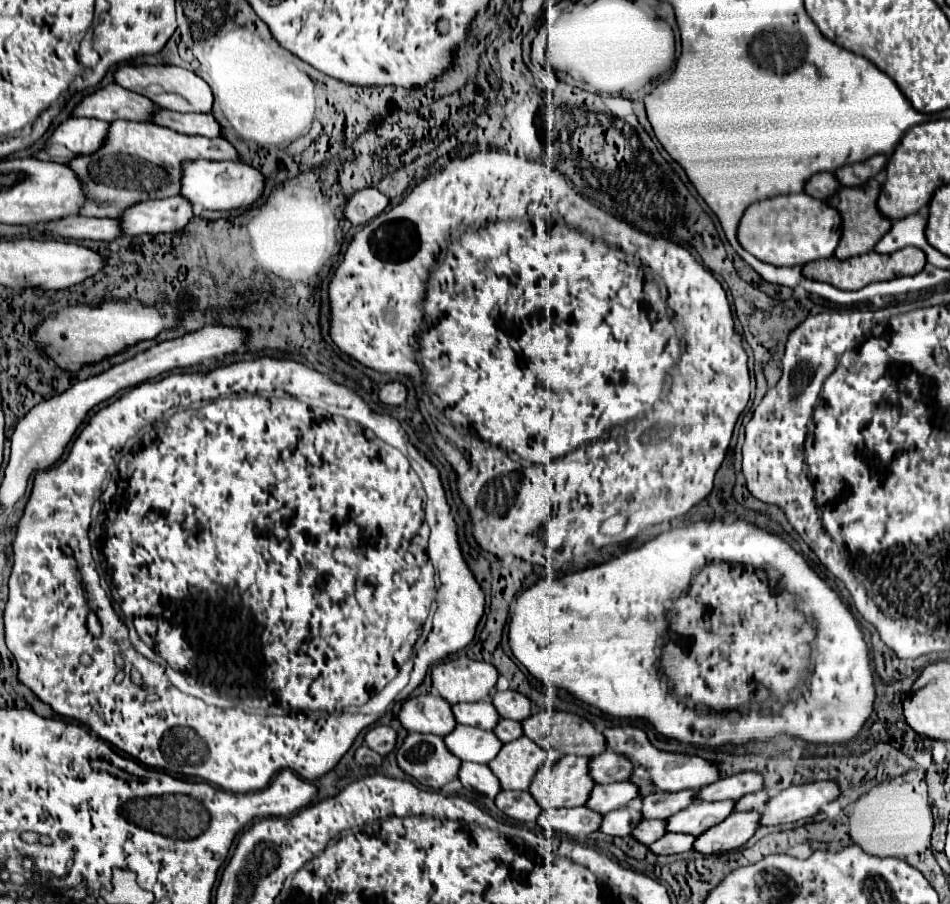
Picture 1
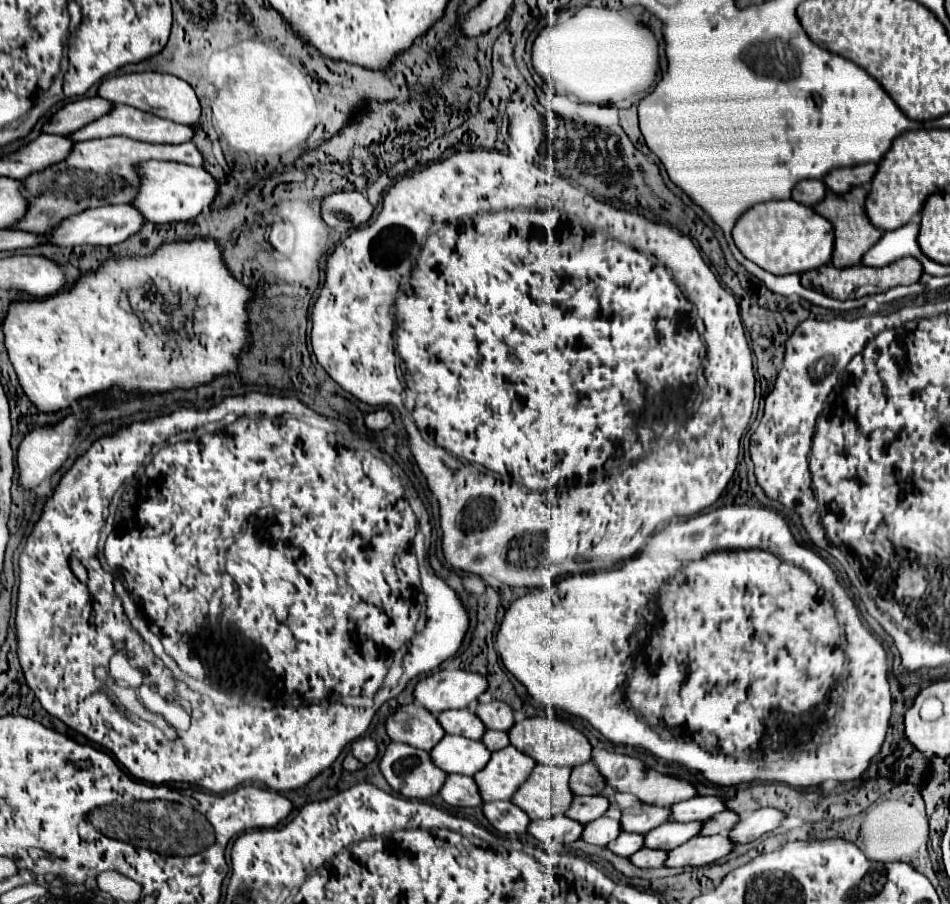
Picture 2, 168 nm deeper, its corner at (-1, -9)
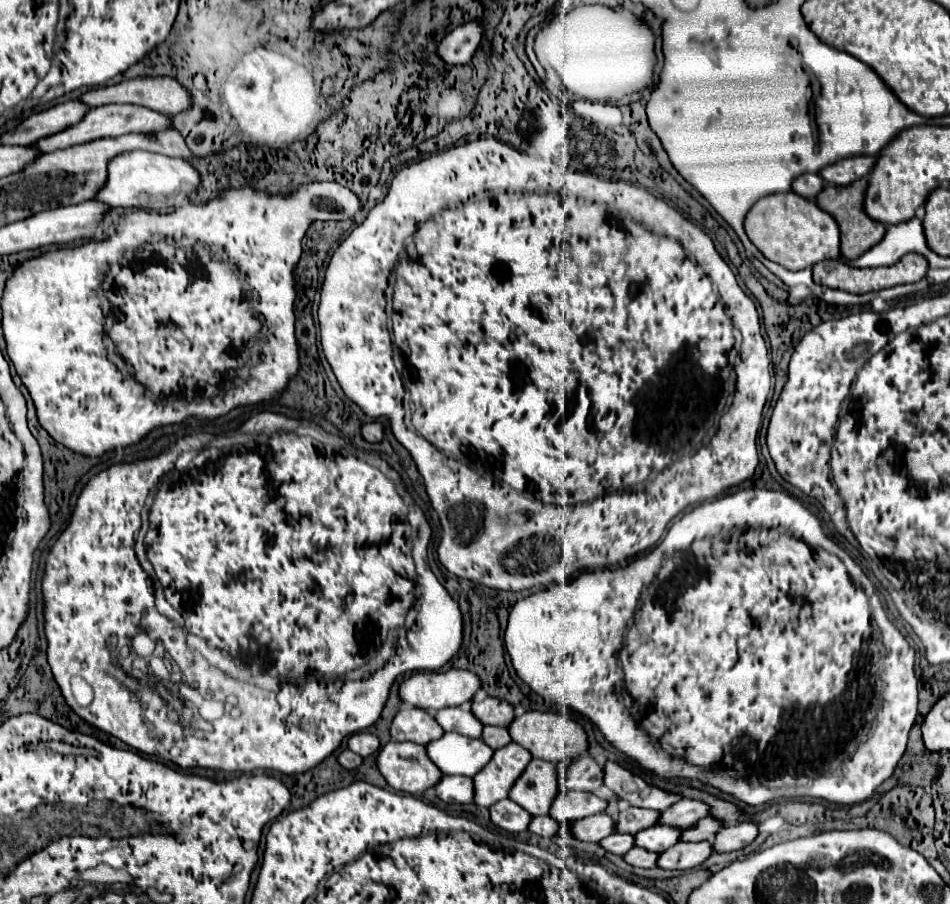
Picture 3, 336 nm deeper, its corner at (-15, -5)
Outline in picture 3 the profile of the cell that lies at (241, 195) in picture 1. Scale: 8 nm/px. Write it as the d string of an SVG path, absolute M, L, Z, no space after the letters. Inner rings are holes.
M124 151L108 161L108 179L94 201L110 207L136 207L136 209L172 209L188 203L190 195L200 187L198 171L184 159L164 157L150 151Z

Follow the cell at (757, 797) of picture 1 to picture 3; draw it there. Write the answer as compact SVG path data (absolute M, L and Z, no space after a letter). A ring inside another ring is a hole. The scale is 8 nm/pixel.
M704 817L700 819L700 823L684 829L684 835L680 835L680 841L714 841L714 835L720 827L722 825L716 819Z

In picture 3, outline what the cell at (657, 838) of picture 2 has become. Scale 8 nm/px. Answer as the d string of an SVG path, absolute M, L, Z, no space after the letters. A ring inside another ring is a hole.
M656 825L656 827L648 827L644 831L638 831L634 837L636 837L636 847L644 847L646 851L652 851L652 853L662 853L668 847L672 847L674 843L678 843L680 833L682 833L682 829Z

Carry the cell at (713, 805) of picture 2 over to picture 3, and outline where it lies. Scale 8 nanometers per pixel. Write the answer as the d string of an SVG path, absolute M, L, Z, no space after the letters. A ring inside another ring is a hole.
M680 799L678 803L674 803L672 807L668 807L666 811L660 813L658 823L660 825L670 825L670 827L692 827L698 819L706 817L710 811L710 807L702 801L694 801L694 799Z

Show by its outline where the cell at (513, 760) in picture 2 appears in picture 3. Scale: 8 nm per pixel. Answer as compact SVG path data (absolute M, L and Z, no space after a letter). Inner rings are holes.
M508 743L496 749L488 765L472 779L474 781L474 803L490 807L492 803L506 799L510 787L530 763L532 755L516 743Z

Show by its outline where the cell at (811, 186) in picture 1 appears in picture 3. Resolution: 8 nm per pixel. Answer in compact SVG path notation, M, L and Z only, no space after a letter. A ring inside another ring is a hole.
M804 173L792 183L792 191L796 191L798 195L804 195L806 199L814 199L822 191L822 187L824 187L824 181L816 173Z

